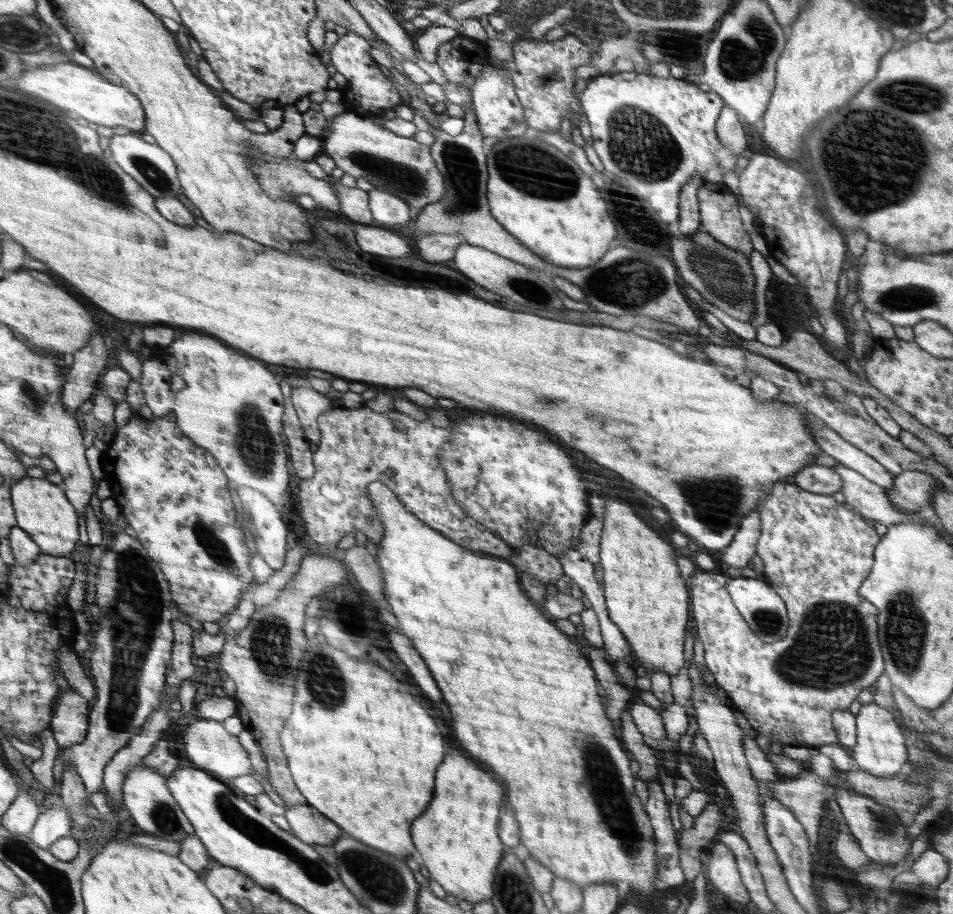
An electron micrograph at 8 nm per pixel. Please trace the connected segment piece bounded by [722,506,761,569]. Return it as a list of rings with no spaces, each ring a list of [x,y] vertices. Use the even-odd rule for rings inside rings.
[[[753,508],[741,520],[741,526],[733,538],[732,544],[722,550],[725,566],[744,568],[757,552],[757,542],[761,535],[760,511]]]

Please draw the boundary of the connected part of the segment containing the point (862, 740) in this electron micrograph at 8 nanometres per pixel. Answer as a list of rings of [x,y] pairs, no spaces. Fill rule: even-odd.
[[[876,703],[863,704],[855,715],[855,721],[857,741],[852,747],[855,768],[881,777],[890,777],[898,773],[904,762],[908,762],[909,756],[906,756],[905,736],[902,736],[896,724],[897,720],[892,718],[892,713],[886,712],[885,707],[878,706]]]

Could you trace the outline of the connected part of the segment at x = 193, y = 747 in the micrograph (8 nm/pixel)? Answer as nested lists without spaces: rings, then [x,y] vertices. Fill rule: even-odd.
[[[201,719],[194,724],[187,723],[187,729],[184,731],[183,740],[185,750],[188,750],[188,758],[192,758],[194,764],[198,764],[200,768],[206,768],[210,772],[216,772],[220,776],[226,776],[226,780],[230,782],[245,774],[252,774],[252,765],[248,759],[248,753],[238,735],[231,734],[226,730],[226,726],[219,720]]]

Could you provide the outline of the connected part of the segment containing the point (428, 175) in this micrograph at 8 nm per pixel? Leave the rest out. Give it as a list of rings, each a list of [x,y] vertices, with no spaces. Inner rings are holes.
[[[352,112],[336,115],[328,129],[329,133],[323,136],[326,155],[335,160],[336,166],[356,179],[368,180],[374,189],[384,189],[404,199],[410,206],[412,221],[426,205],[443,197],[445,177],[437,169],[427,145],[397,136],[376,125],[372,118]]]

